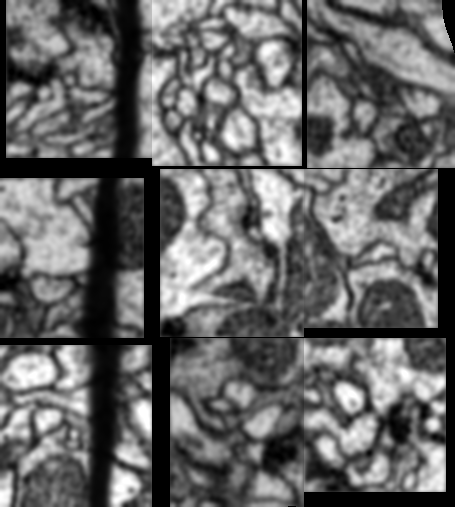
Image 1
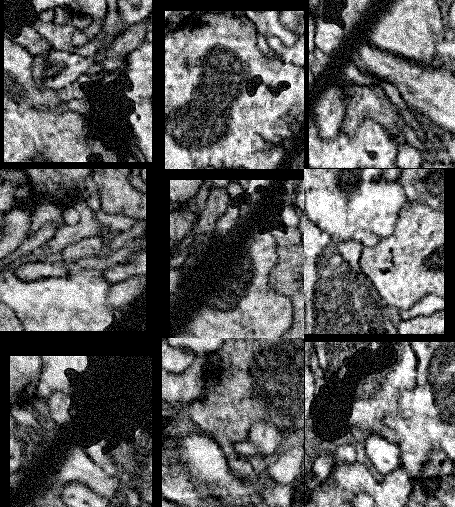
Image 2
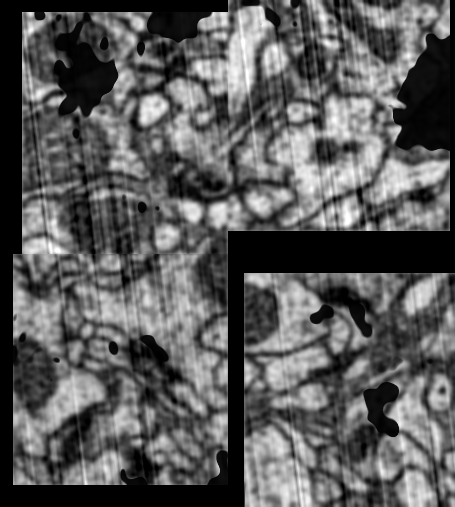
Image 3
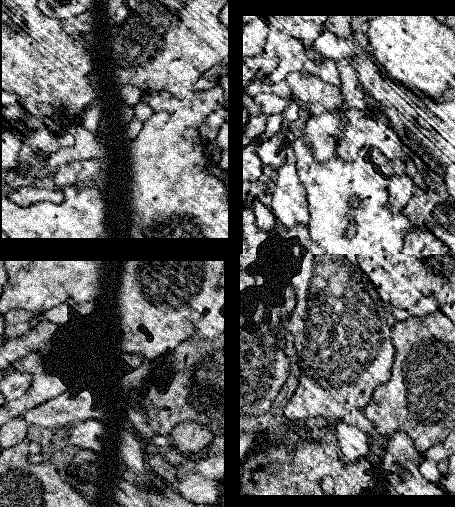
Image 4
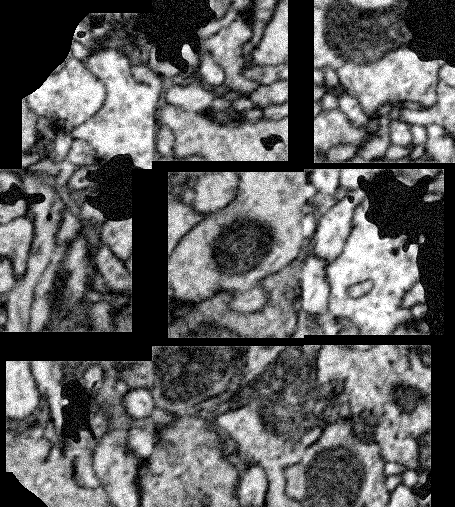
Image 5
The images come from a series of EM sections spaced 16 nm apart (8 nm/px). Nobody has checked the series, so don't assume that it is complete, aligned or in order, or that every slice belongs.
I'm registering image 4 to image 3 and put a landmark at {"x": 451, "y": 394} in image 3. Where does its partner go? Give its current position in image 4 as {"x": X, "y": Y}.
{"x": 88, "y": 447}

